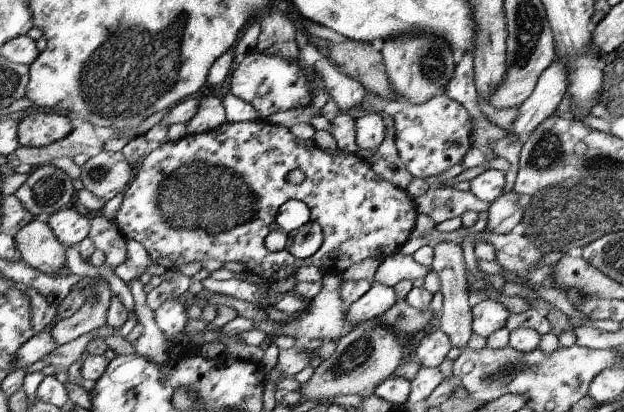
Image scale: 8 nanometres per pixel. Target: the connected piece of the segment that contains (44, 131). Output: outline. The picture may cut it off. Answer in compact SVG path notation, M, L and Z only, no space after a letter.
M36 111L19 118L17 139L24 147L48 146L73 131L71 116L54 111Z

